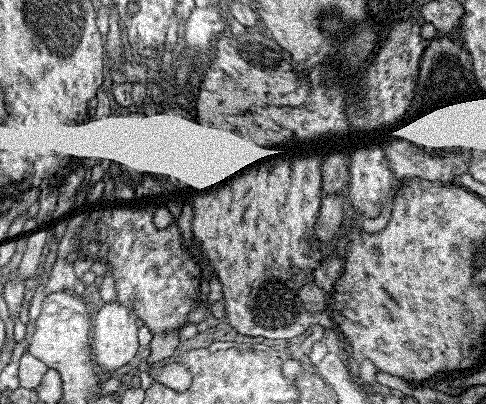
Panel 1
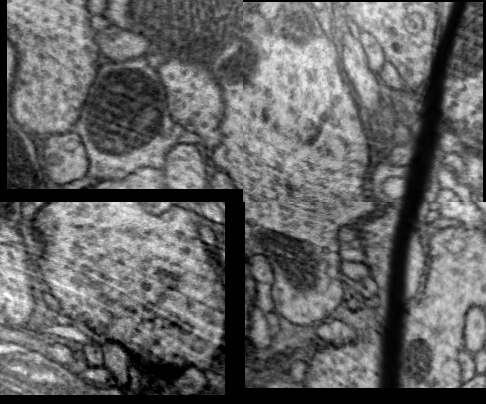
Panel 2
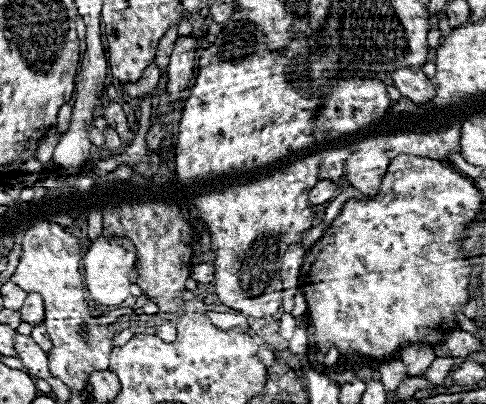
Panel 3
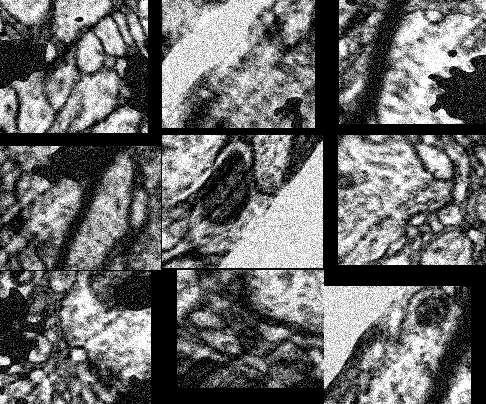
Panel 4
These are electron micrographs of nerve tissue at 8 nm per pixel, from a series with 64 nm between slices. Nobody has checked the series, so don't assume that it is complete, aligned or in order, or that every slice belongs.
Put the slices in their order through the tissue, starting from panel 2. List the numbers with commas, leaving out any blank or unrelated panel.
2, 3, 1, 4

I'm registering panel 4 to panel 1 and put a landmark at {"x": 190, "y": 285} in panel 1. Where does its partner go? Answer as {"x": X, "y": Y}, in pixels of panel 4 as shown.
{"x": 130, "y": 263}

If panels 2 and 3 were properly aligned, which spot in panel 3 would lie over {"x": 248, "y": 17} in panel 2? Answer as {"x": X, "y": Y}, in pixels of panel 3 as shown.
{"x": 297, "y": 23}

